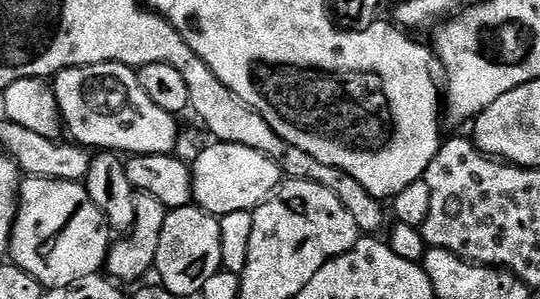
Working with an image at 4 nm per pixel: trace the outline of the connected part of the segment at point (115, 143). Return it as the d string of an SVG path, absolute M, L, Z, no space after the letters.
M103 62L66 68L55 75L54 89L60 115L64 117L64 125L71 141L85 148L95 148L100 152L119 152L124 156L171 154L177 149L176 141L180 138L177 115L158 108L158 104L154 104L154 100L150 100L150 96L142 92L139 73L133 67L117 62Z

